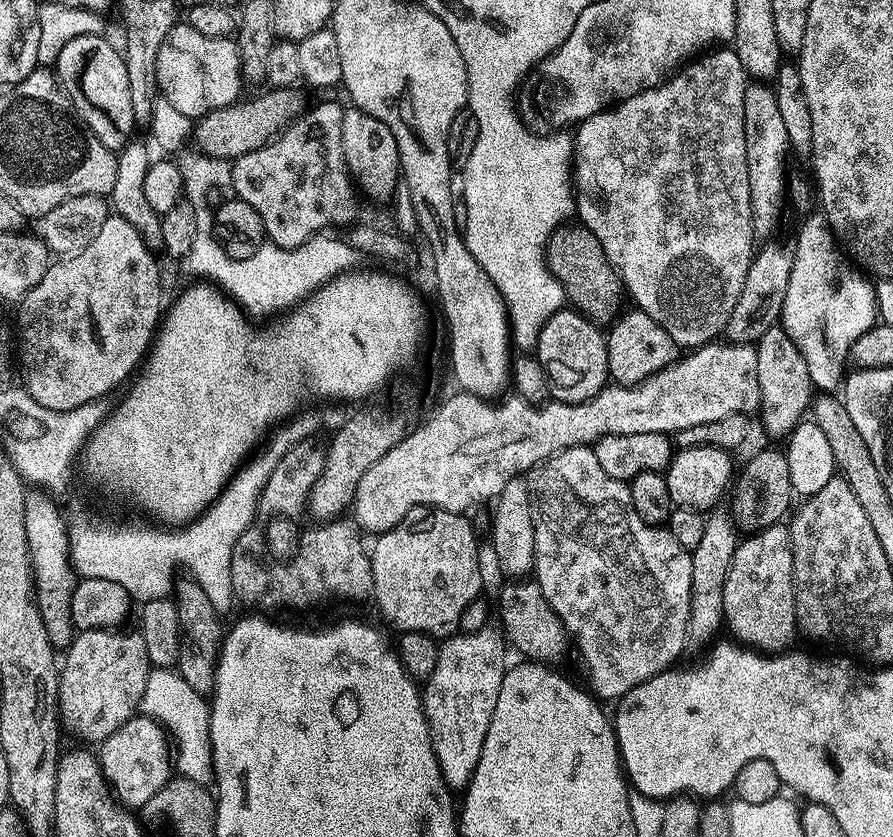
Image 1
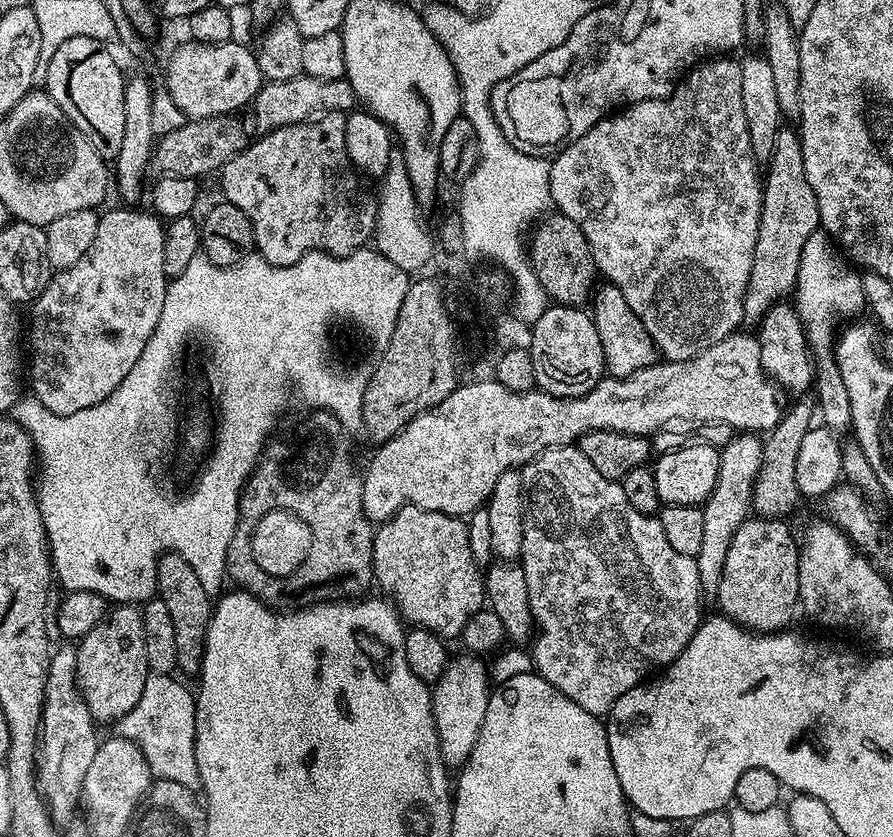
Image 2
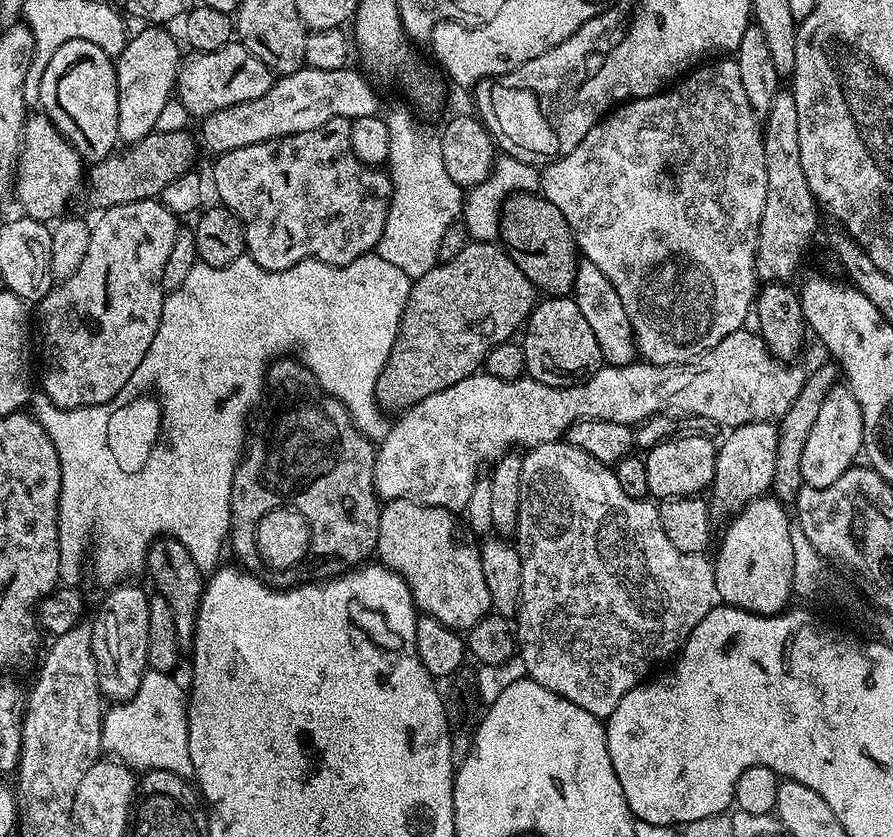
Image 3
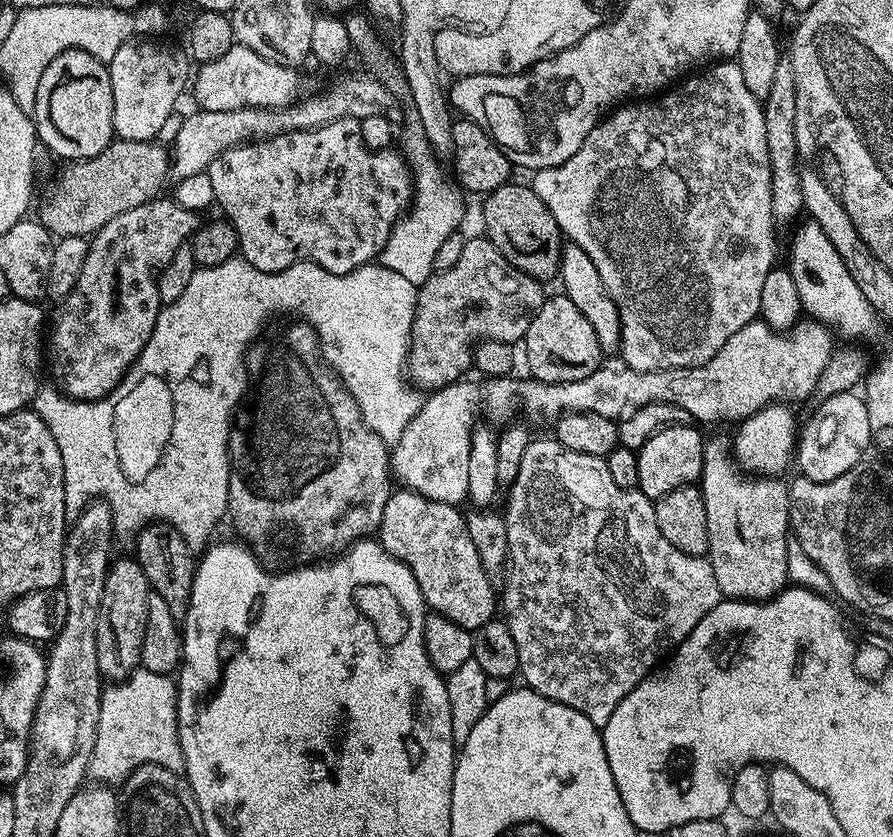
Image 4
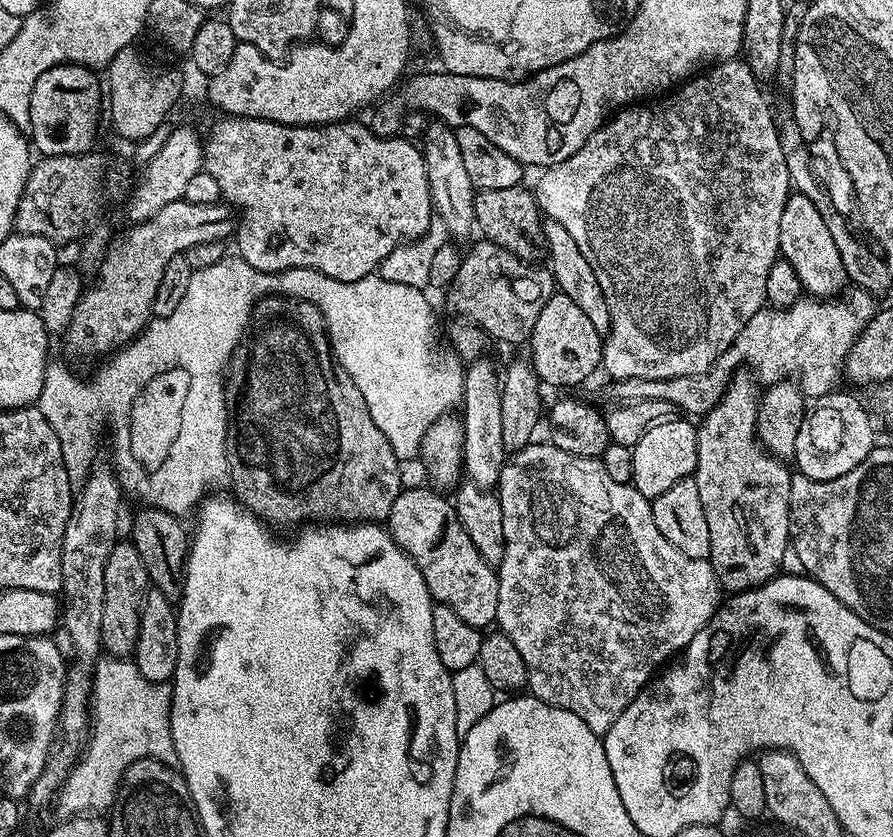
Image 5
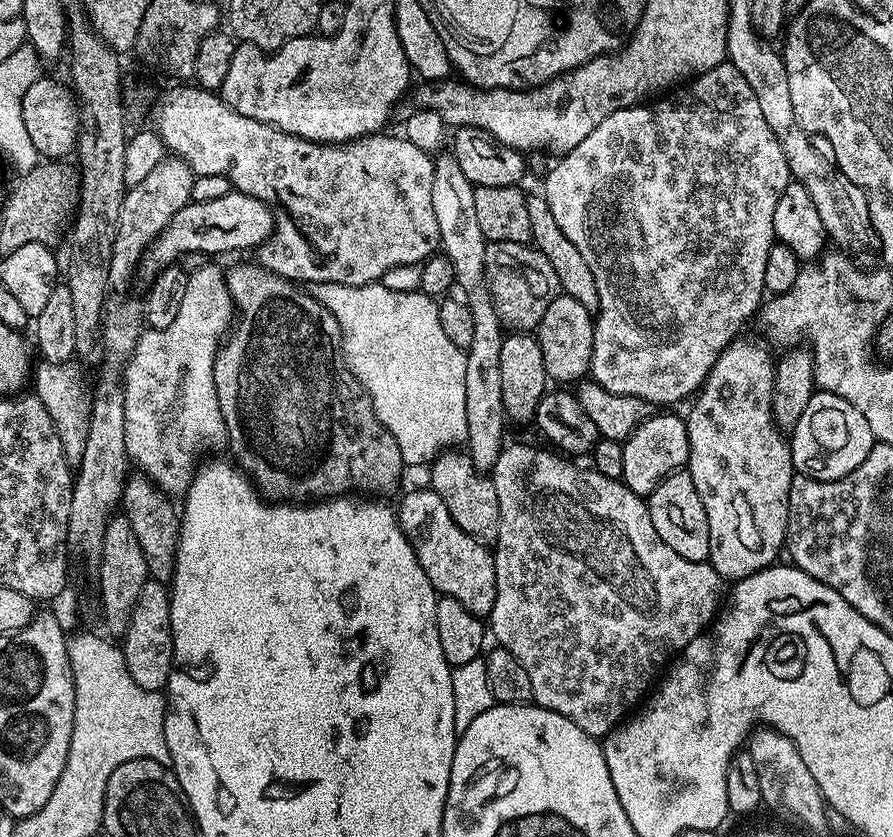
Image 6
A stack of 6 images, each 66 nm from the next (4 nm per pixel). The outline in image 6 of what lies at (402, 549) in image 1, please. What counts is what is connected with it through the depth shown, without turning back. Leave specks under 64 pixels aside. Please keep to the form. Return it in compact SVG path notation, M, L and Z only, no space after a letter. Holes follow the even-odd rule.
M431 487L416 488L400 500L400 508L395 509L396 519L408 536L412 548L416 551L426 578L436 587L440 596L458 598L466 610L475 616L488 618L496 601L496 557L489 545L483 540L475 540L446 510L446 502Z

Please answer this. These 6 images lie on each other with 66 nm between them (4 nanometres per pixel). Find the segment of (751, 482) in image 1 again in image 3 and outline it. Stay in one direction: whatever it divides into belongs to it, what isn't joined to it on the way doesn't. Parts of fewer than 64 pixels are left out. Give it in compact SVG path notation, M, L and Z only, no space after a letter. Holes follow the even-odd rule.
M827 363L818 365L813 372L809 371L805 375L802 390L798 390L798 398L794 398L794 406L790 406L790 410L786 410L786 414L778 421L778 466L774 470L771 491L785 506L791 505L801 488L805 487L802 478L802 450L806 447L806 438L810 438L810 429L818 419L818 410L822 410L822 402L826 402L826 394L837 387L842 376L835 363Z

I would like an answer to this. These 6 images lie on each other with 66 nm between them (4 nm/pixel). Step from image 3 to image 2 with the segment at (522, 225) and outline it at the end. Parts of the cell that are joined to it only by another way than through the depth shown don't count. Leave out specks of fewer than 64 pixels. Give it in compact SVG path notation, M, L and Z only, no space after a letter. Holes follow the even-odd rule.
M559 210L549 211L531 229L526 247L534 274L556 304L584 306L589 303L598 284L598 269L578 222L566 218Z

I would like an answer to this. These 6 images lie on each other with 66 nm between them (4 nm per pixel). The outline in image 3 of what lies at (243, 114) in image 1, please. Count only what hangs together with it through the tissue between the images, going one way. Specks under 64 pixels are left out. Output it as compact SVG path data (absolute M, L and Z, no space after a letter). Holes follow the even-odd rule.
M151 132L137 144L127 145L123 150L117 150L104 160L95 161L86 176L86 192L97 204L97 209L103 210L110 206L118 206L126 202L139 200L154 200L174 178L186 174L196 160L197 141L193 133L181 132L162 133Z

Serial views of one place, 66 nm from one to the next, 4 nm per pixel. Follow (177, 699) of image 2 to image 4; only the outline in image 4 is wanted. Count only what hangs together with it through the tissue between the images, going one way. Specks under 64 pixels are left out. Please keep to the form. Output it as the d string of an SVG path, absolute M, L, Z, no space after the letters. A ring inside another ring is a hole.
M137 668L125 680L112 682L101 691L98 734L94 754L88 763L88 776L104 786L120 786L135 768L143 764L166 766L183 773L182 746L178 742L177 681L172 676Z

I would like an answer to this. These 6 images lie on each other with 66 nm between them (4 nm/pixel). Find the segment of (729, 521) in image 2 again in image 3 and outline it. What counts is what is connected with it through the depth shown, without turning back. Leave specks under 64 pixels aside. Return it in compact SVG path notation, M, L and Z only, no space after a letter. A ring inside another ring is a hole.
M763 420L731 429L716 449L716 469L710 489L710 507L713 517L728 518L746 507L757 496L763 496L772 487L774 470L778 466L778 432L775 423Z

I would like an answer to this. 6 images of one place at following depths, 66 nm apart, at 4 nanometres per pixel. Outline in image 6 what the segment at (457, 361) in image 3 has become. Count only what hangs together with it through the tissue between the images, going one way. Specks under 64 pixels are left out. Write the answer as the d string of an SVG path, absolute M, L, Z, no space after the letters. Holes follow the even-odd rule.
M498 242L485 246L487 256L487 284L500 323L508 330L535 330L540 327L542 314L555 296L561 295L558 274L546 262L544 255L532 244Z

